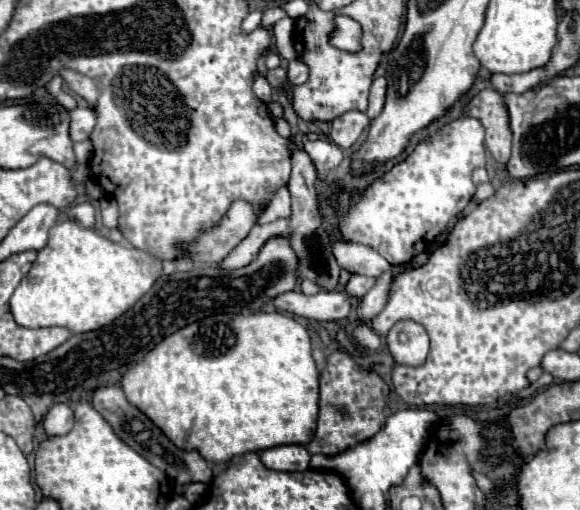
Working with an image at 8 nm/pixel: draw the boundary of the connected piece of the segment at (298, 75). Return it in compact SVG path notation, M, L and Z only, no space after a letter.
M292 60L288 64L288 80L292 84L304 84L308 80L308 66L302 60Z

